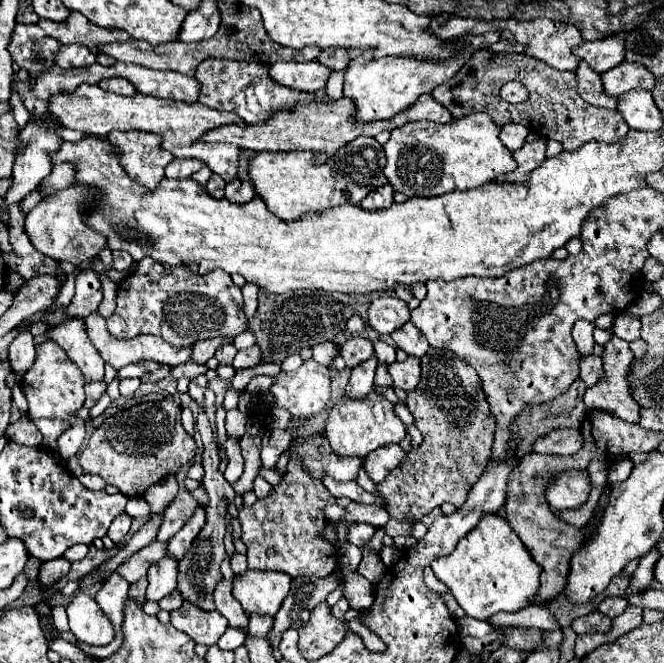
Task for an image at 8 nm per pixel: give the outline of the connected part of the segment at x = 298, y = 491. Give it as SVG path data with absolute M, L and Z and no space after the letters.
M293 455L287 465L283 481L273 487L271 495L257 499L251 507L239 509L243 525L241 541L247 545L249 569L283 571L291 577L327 577L337 569L339 547L329 543L321 531L325 521L325 507L333 505L335 497L321 485L319 479L309 477L303 459Z

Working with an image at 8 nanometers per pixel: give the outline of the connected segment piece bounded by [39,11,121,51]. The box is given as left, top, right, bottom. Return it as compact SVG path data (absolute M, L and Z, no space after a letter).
M71 11L71 15L61 23L39 19L39 27L51 37L57 37L63 45L79 43L87 45L91 51L95 51L99 43L121 41L121 29L103 29L99 25L93 25L91 21L85 21L85 17L81 17L77 11Z

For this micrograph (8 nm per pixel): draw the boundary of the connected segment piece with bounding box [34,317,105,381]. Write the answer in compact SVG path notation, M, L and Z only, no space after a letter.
M69 317L65 323L53 327L49 333L34 338L35 346L47 339L57 341L69 359L83 371L85 381L99 381L103 379L103 365L99 351L93 347L87 331L85 331L85 319L81 317Z

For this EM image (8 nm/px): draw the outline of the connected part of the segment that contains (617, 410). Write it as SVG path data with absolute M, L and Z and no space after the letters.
M613 337L605 345L605 351L603 351L603 371L605 371L603 379L599 379L593 387L587 387L587 391L585 391L583 401L587 405L587 411L601 409L601 411L613 413L624 421L631 421L631 423L639 421L639 405L631 397L629 385L627 385L627 373L629 373L631 363L633 363L633 355L629 351L629 343L619 337Z

